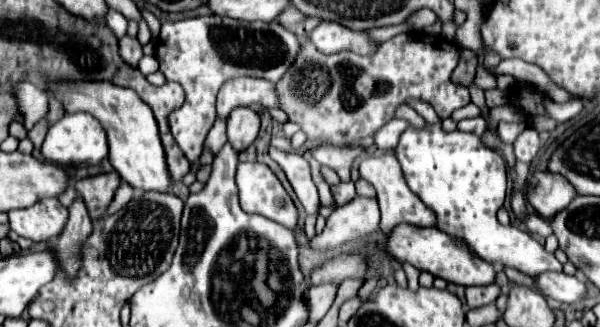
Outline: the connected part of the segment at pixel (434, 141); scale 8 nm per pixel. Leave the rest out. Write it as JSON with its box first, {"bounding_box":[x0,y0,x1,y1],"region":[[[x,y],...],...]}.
{"bounding_box":[396,125,562,275],"region":[[[440,125],[424,129],[408,127],[396,147],[396,157],[408,187],[436,215],[436,229],[464,241],[476,255],[492,265],[512,267],[526,275],[544,271],[562,271],[562,263],[548,253],[538,241],[516,227],[504,227],[496,219],[496,209],[506,197],[506,165],[498,151],[488,149],[480,137],[472,133],[444,133]]]}

